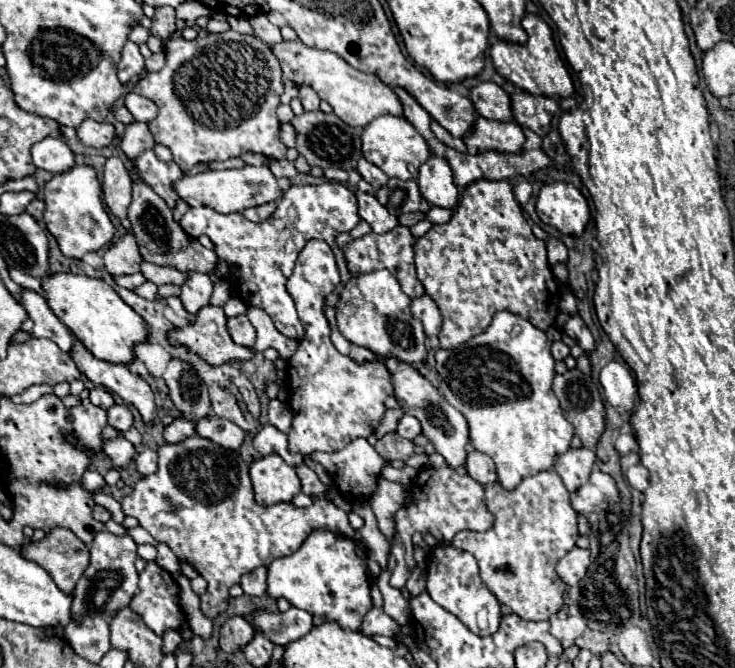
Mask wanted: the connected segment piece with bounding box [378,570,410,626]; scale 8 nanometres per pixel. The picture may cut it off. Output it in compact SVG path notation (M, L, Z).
M390 570L382 572L378 576L378 590L382 592L382 598L384 598L384 612L388 616L392 616L394 620L398 620L400 626L408 626L410 624L410 616L408 616L408 600L406 596L398 590L388 584L388 576L390 576Z

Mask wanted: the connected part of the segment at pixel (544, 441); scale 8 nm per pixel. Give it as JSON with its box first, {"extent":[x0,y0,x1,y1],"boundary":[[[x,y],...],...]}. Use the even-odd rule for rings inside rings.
{"extent":[436,310,574,490],"boundary":[[[506,310],[496,312],[482,334],[470,338],[458,348],[440,348],[436,352],[436,370],[440,374],[438,390],[442,398],[464,414],[470,426],[470,444],[494,460],[502,488],[514,490],[522,478],[542,470],[552,470],[554,460],[570,448],[574,426],[562,416],[558,398],[552,392],[554,358],[550,354],[550,344],[544,330],[532,326],[528,320]]]}

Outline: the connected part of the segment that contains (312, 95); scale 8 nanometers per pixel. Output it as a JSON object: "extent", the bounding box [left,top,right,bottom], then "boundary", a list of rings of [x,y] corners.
{"extent":[298,86,320,110],"boundary":[[[300,86],[298,98],[300,98],[304,110],[318,110],[318,106],[320,106],[320,98],[310,86]]]}

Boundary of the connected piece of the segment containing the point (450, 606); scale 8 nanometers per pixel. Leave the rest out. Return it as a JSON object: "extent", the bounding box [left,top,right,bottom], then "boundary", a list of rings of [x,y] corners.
{"extent":[426,544,502,636],"boundary":[[[452,544],[436,546],[428,558],[426,592],[434,602],[438,602],[442,608],[446,608],[456,618],[460,618],[478,636],[490,636],[500,626],[500,618],[502,618],[500,602],[490,590],[484,588],[476,570],[476,560],[474,556],[470,556],[470,552],[462,552]]]}

